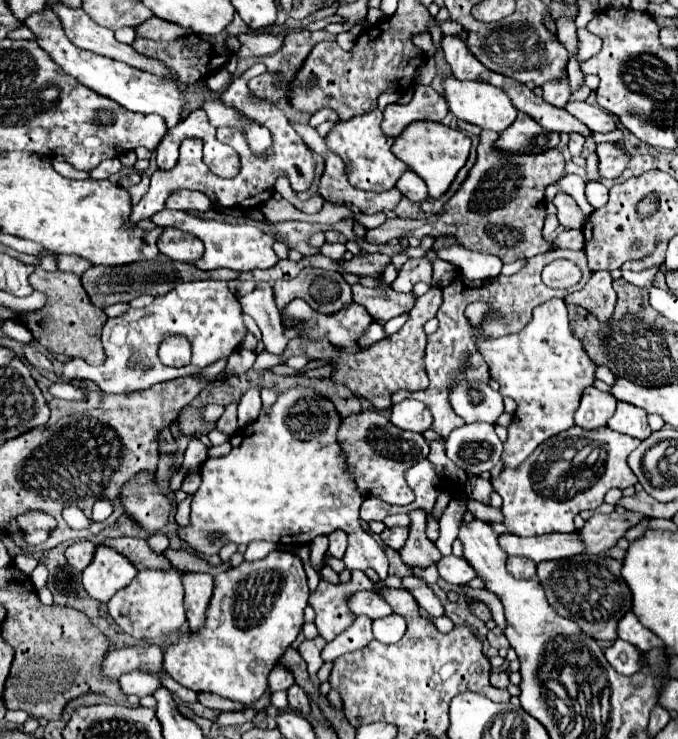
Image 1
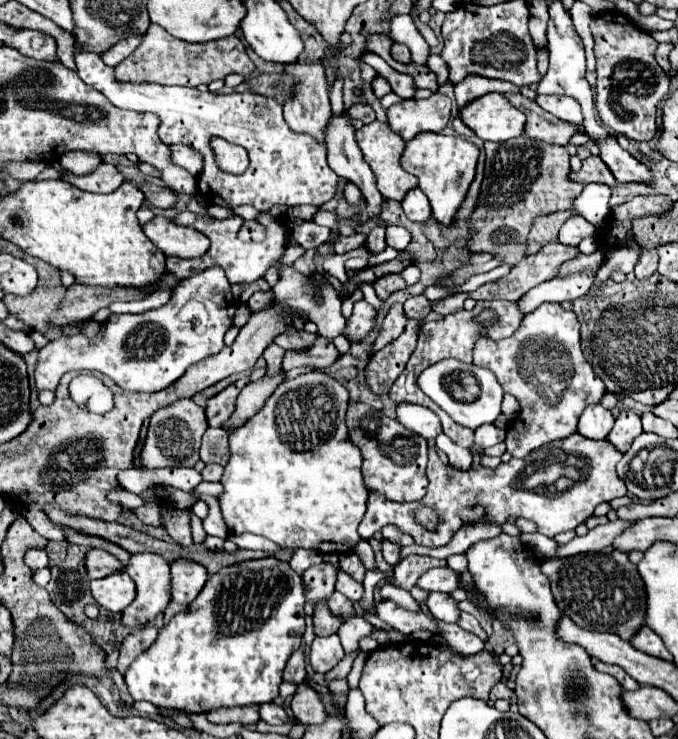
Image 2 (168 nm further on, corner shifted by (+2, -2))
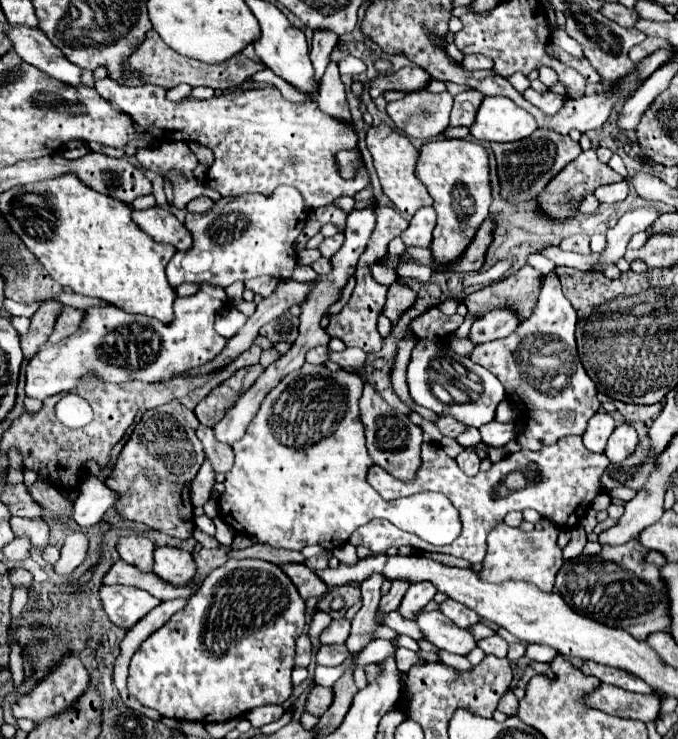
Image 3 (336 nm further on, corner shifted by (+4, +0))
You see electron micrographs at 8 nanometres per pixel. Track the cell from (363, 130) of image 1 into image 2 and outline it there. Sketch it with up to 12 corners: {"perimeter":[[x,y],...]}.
{"perimeter":[[384,122],[358,132],[386,200],[402,202],[418,178],[400,166],[406,142]]}

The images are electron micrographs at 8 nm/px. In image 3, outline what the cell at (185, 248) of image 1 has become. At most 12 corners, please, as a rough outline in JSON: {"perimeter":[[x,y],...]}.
{"perimeter":[[134,210],[142,232],[176,250],[192,248],[192,234],[168,210]]}

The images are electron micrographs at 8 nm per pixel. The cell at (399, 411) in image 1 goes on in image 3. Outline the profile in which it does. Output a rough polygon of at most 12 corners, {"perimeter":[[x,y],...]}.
{"perimeter":[[452,416],[434,420],[442,436],[454,438],[464,432],[464,424]]}

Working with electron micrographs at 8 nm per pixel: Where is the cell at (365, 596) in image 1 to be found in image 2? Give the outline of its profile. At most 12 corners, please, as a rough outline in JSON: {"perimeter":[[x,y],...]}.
{"perimeter":[[380,602],[376,616],[398,632],[426,630],[440,636],[436,622],[396,602]]}

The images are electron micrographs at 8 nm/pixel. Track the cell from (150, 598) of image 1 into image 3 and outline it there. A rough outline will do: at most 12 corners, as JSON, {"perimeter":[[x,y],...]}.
{"perimeter":[[144,536],[118,540],[124,562],[152,572],[154,544]]}

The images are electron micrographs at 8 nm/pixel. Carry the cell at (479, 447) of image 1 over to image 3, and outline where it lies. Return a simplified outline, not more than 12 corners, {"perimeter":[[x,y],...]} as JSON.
{"perimeter":[[496,420],[480,428],[482,442],[502,448],[516,436],[512,422]]}

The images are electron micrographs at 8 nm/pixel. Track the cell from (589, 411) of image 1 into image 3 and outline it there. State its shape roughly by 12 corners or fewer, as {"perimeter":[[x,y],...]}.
{"perimeter":[[598,410],[584,432],[590,452],[604,452],[616,428],[612,416]]}

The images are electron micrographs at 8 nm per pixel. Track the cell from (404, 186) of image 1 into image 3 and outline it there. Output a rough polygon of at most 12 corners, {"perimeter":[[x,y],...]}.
{"perimeter":[[420,208],[400,234],[406,246],[432,242],[436,212]]}

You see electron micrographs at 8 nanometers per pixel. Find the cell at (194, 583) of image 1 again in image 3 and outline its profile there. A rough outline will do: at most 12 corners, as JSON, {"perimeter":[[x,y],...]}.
{"perimeter":[[156,548],[154,574],[172,586],[192,582],[192,552]]}

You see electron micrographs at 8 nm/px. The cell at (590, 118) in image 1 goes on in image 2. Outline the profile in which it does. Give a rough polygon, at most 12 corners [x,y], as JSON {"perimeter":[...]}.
{"perimeter":[[538,94],[546,112],[572,124],[582,124],[578,102],[566,96]]}

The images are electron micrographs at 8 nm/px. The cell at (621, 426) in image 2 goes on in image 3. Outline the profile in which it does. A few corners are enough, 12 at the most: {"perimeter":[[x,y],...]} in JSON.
{"perimeter":[[632,424],[616,426],[604,454],[620,464],[638,444]]}

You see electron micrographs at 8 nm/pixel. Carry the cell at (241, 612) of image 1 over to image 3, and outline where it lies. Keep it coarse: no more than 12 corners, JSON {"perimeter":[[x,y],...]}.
{"perimeter":[[228,560],[130,662],[162,716],[292,694],[304,600]]}

